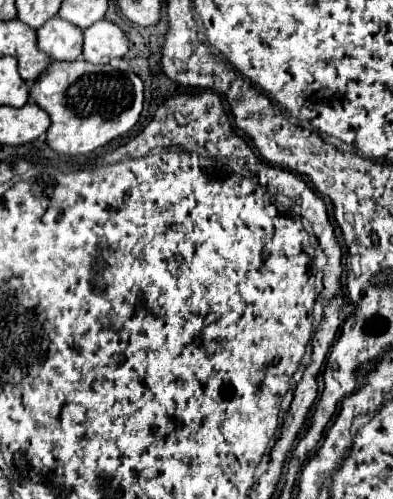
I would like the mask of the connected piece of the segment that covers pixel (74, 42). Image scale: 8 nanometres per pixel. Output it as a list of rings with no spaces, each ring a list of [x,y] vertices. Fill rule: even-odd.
[[[54,16],[38,30],[38,48],[52,60],[76,60],[82,54],[82,30]]]

